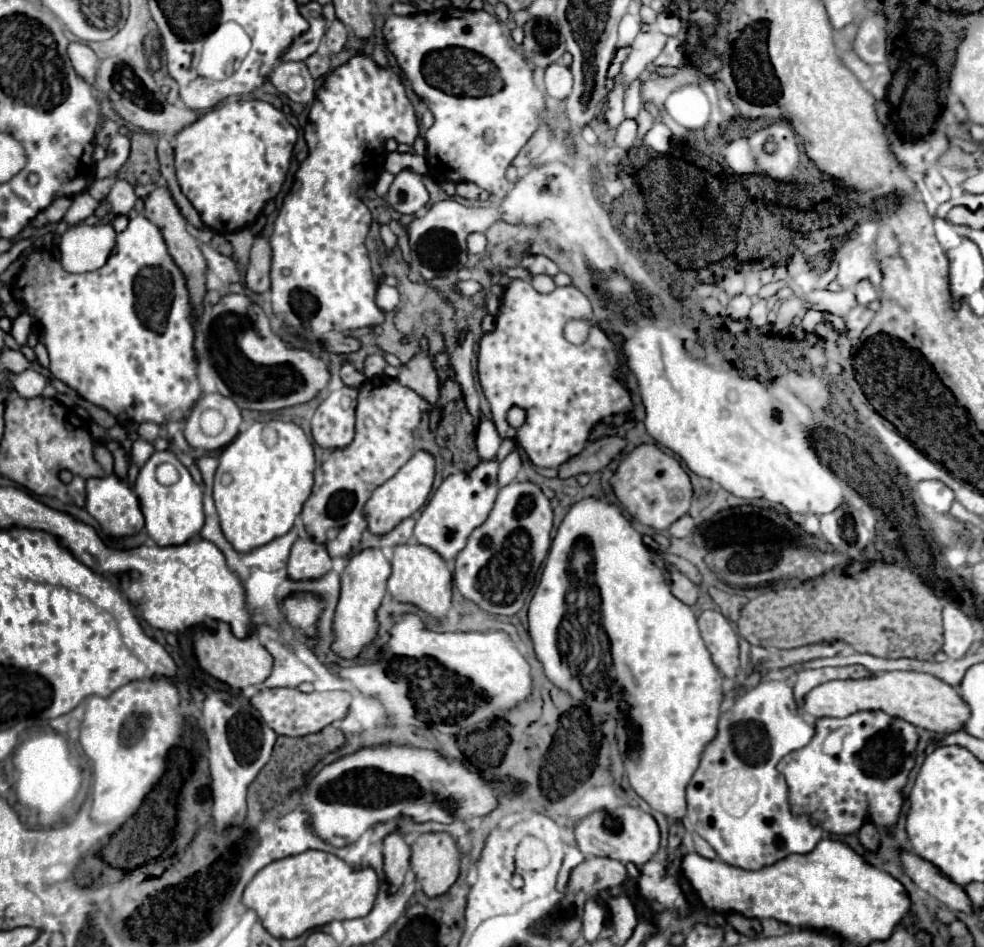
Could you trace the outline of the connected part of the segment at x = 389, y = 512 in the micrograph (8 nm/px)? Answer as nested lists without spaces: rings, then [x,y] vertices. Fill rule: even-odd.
[[[421,449],[389,481],[385,481],[373,491],[373,497],[365,507],[371,533],[383,535],[383,531],[391,531],[391,527],[395,527],[399,519],[405,519],[407,515],[413,515],[417,509],[421,509],[431,493],[433,479],[435,479],[435,459],[429,451]]]

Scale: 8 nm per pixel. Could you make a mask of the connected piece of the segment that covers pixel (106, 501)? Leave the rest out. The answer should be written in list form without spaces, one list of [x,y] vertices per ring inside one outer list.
[[[115,473],[105,475],[105,477],[87,479],[87,503],[85,503],[85,509],[99,521],[103,531],[107,535],[111,535],[111,537],[135,535],[145,525],[145,517],[143,517],[143,511],[141,511],[139,497],[129,487],[129,483],[125,479],[119,479]]]

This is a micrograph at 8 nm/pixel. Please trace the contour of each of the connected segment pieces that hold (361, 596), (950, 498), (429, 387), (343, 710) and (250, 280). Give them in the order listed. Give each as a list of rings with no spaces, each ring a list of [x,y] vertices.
[[[377,547],[361,549],[349,559],[349,565],[341,573],[341,597],[339,597],[339,605],[333,621],[333,631],[335,631],[333,649],[341,657],[345,659],[355,657],[375,637],[375,631],[377,631],[375,611],[387,593],[389,575],[391,575],[391,565],[385,559],[383,551]]]
[[[919,481],[917,495],[925,505],[933,507],[939,513],[949,513],[955,501],[955,493],[941,481]]]
[[[425,337],[419,341],[419,351],[415,357],[401,367],[399,383],[419,393],[429,407],[435,407],[439,399],[439,375],[433,367],[433,359],[429,357],[429,341]]]
[[[265,689],[259,695],[251,699],[251,703],[259,709],[263,715],[263,721],[277,733],[277,735],[289,735],[289,737],[301,737],[309,733],[317,733],[323,727],[341,721],[347,715],[351,695],[345,691],[325,691],[325,693],[301,693],[299,689]]]
[[[257,235],[251,247],[251,255],[249,255],[249,269],[247,269],[247,277],[245,283],[251,291],[263,293],[271,287],[271,279],[269,279],[269,271],[271,271],[271,245],[269,239],[263,235]]]

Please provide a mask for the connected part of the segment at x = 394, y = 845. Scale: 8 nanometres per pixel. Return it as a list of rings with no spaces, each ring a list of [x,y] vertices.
[[[395,829],[385,837],[385,875],[391,883],[391,891],[397,891],[403,885],[403,879],[411,867],[411,847],[407,837]]]

